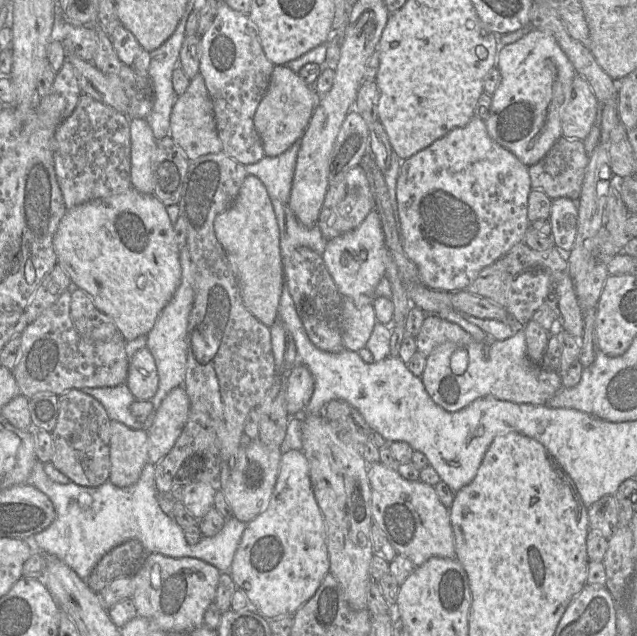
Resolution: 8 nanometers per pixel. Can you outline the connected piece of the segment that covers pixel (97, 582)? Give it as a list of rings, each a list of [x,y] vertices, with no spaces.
[[[128,540],[106,553],[85,581],[91,590],[99,594],[113,580],[133,576],[146,555],[138,540]]]

